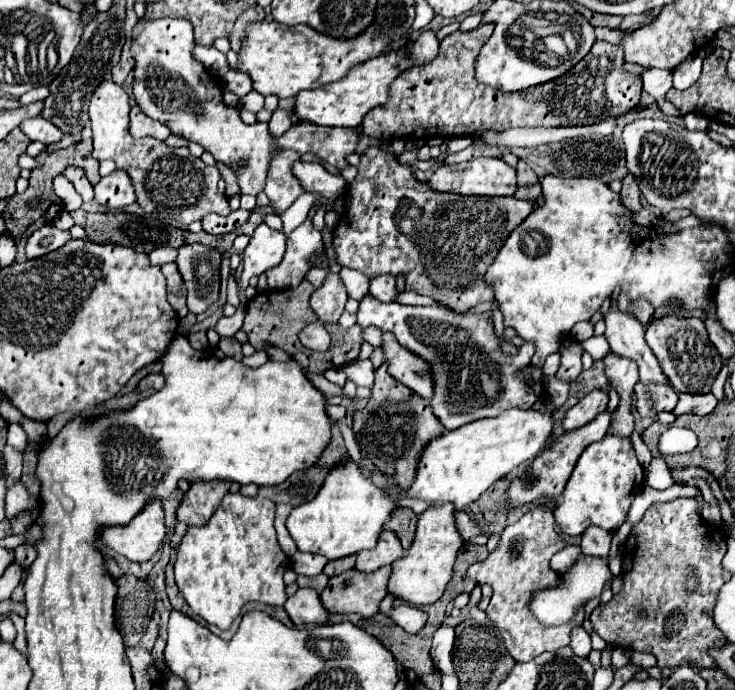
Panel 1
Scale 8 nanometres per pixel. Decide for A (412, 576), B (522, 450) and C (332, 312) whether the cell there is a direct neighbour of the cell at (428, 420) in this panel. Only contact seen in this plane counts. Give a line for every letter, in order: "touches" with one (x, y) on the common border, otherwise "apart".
A: apart
B: touches (416, 469)
C: apart

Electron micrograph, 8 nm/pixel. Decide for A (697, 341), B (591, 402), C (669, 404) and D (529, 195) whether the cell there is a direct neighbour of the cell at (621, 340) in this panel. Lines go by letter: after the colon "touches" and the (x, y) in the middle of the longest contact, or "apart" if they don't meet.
A: touches (656, 357)
B: apart
C: touches (654, 382)
D: apart

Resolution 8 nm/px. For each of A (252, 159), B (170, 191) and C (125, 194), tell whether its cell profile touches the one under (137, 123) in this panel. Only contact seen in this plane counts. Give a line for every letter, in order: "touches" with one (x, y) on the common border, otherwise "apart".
A: touches (154, 119)
B: touches (142, 137)
C: apart

